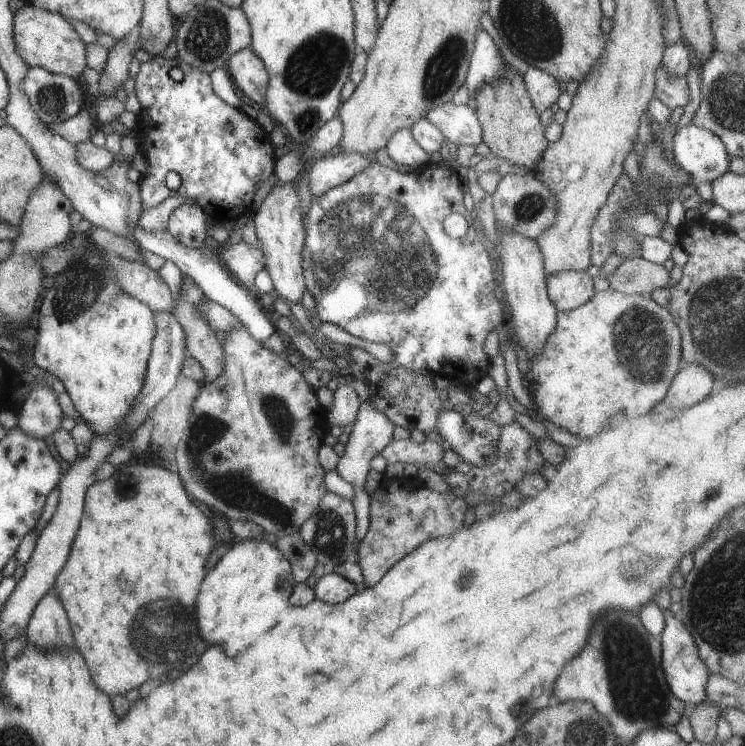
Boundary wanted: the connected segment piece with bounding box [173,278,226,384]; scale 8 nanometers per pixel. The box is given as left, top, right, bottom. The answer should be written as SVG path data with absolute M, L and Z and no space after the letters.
M186 278L182 279L181 286L180 300L178 300L176 308L174 308L173 315L182 325L183 332L186 334L188 356L196 359L202 365L205 372L204 382L205 384L210 384L210 382L214 382L214 380L222 374L222 370L224 370L224 362L226 362L226 360L224 358L223 343L216 338L216 331L212 330L212 326L202 318L202 314L200 314L200 310L198 310L200 304L206 300L202 289L195 282L192 282L192 279L186 280Z

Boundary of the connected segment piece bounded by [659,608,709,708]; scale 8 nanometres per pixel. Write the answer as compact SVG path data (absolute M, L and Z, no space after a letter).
M666 609L666 626L660 636L662 668L667 676L668 684L674 696L685 702L688 708L706 702L706 683L709 679L709 670L699 655L699 648L694 642L694 637L680 617L675 616Z

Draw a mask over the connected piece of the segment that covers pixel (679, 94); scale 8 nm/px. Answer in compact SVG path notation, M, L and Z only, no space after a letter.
M660 66L656 70L655 95L670 110L674 110L678 106L684 108L690 99L690 88L686 77L670 78L666 68Z

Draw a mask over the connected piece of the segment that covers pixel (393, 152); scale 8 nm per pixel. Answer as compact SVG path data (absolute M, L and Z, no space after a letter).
M400 128L392 132L386 148L394 162L414 169L422 168L431 161L430 154L414 140L411 128Z

